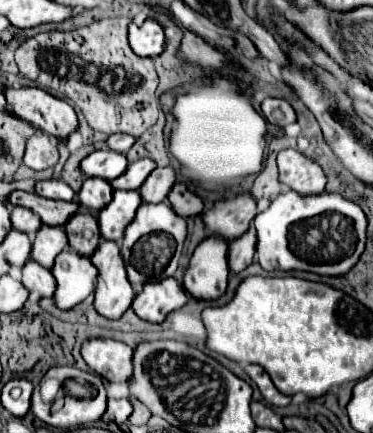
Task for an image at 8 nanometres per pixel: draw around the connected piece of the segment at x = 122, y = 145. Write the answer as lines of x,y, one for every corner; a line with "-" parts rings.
112,134
110,138
108,138
108,148
112,150
112,152
118,152
118,154
126,154
128,150
130,150
130,146
134,144
134,136
128,136
128,134

